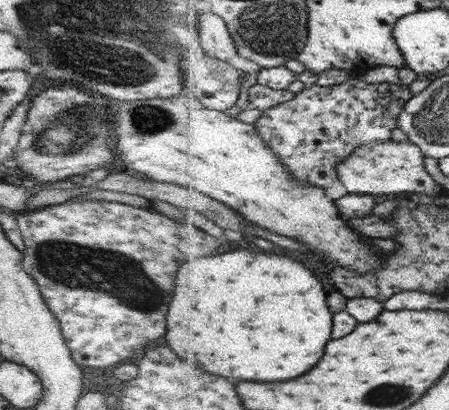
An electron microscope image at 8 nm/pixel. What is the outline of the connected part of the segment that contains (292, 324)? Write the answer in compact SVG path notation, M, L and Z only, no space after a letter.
M239 249L239 251L217 255L217 257L203 257L203 259L197 259L195 263L191 259L187 263L181 263L181 267L177 271L177 281L175 281L175 295L169 305L169 313L167 313L165 337L167 337L167 345L181 357L181 361L187 361L189 365L193 361L197 361L197 365L201 365L201 369L209 369L211 373L217 373L221 377L235 377L241 381L289 381L289 379L307 375L325 357L325 349L327 349L329 341L333 339L333 317L335 317L335 313L329 307L329 293L325 291L321 279L311 269L307 269L303 263L299 263L291 257Z

